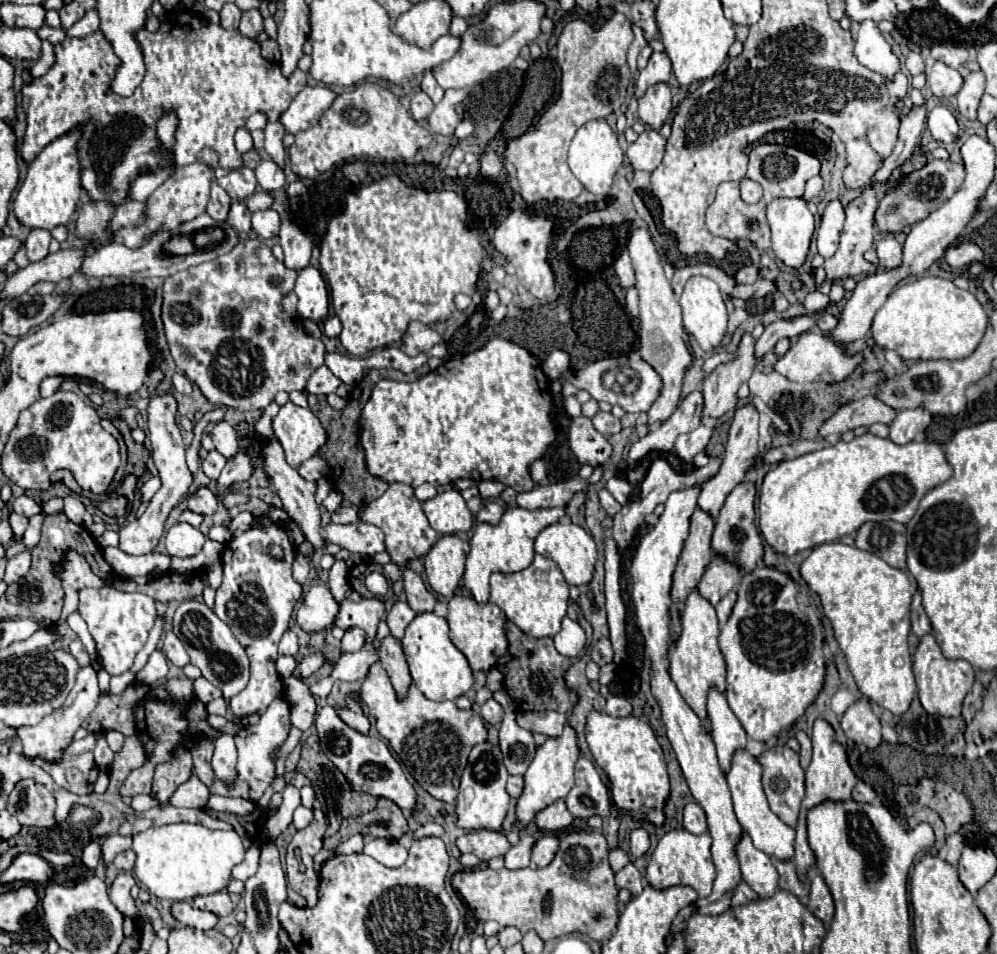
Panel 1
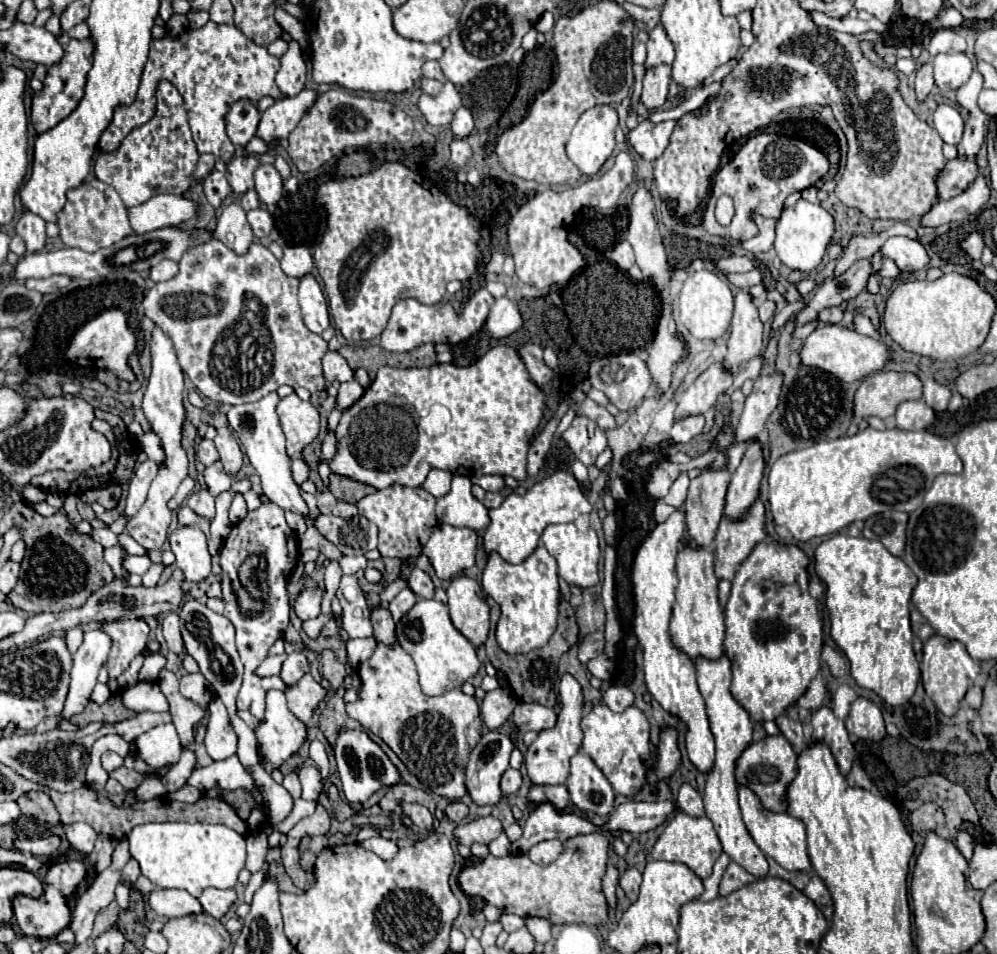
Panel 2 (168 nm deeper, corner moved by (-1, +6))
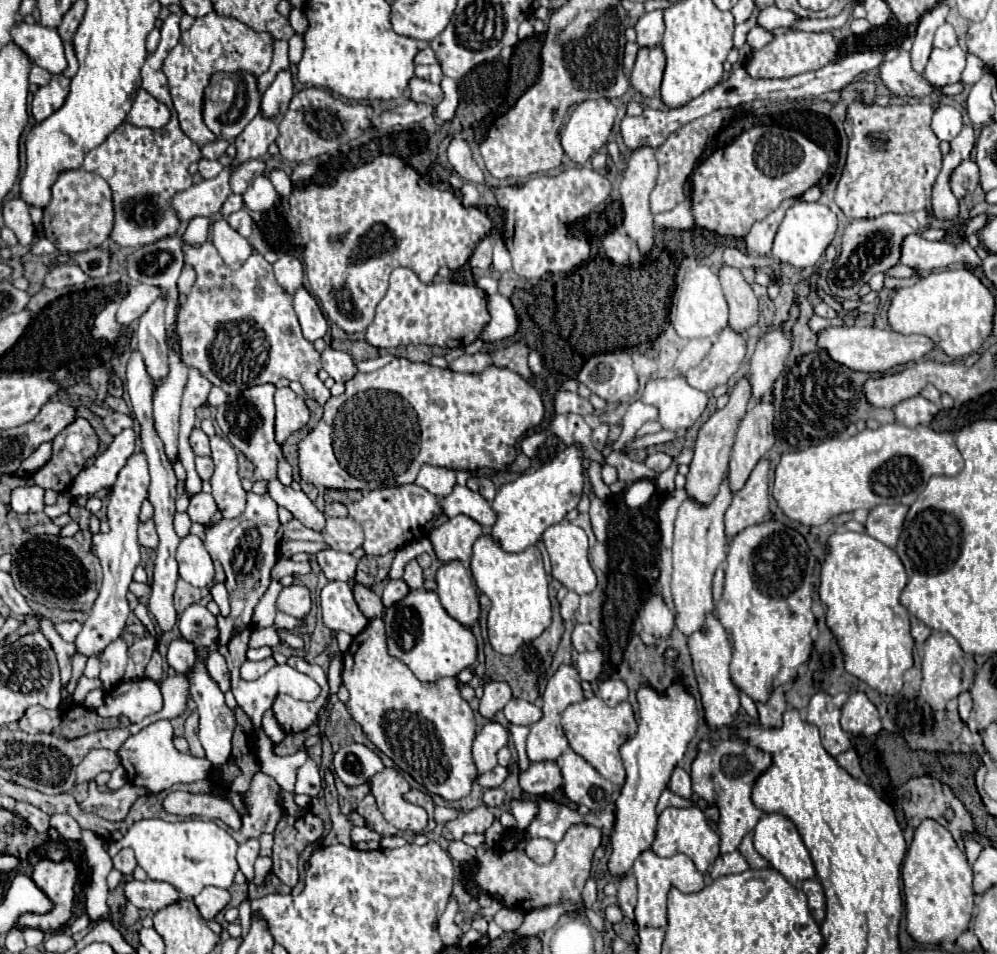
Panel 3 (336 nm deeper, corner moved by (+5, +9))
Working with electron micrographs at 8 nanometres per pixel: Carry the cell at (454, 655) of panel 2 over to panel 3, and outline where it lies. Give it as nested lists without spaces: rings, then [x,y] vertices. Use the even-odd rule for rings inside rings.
[[[410,590],[394,606],[386,608],[386,644],[388,654],[402,660],[422,682],[434,682],[444,676],[456,676],[476,662],[478,644],[472,630],[456,622],[440,604],[436,592]]]

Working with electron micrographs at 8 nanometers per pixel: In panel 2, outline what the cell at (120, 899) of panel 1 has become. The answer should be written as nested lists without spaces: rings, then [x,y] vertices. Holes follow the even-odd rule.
[[[130,859],[130,861],[126,863],[126,867],[124,867],[124,871],[122,871],[122,877],[124,877],[126,881],[130,881],[130,883],[134,883],[134,881],[140,877],[140,867],[138,867],[138,863],[136,863],[134,859]]]

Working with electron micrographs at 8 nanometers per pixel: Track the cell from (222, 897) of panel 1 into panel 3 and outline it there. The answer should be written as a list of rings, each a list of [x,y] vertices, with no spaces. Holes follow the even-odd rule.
[[[206,886],[196,898],[194,904],[198,908],[198,912],[202,914],[204,920],[214,920],[214,916],[224,910],[230,902],[230,892],[216,888],[216,886]]]

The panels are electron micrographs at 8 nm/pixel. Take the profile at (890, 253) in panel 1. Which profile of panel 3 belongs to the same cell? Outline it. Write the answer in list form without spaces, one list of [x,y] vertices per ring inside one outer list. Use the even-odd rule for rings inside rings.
[[[910,234],[902,242],[902,264],[912,266],[920,272],[936,272],[938,268],[946,268],[950,264],[968,264],[972,268],[980,266],[978,254],[974,248],[962,240],[958,244],[950,244],[946,240],[930,242],[920,234]]]

